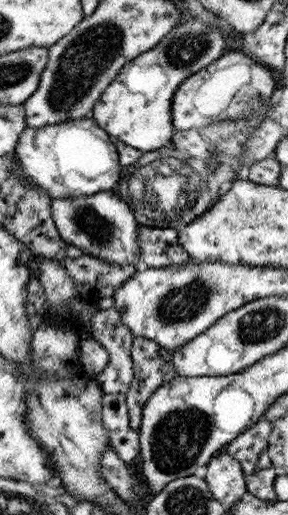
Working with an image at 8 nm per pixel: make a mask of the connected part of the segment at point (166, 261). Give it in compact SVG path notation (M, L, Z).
M139 225L137 232L139 261L137 267L163 268L191 263L192 259L177 243L176 228L156 228Z

